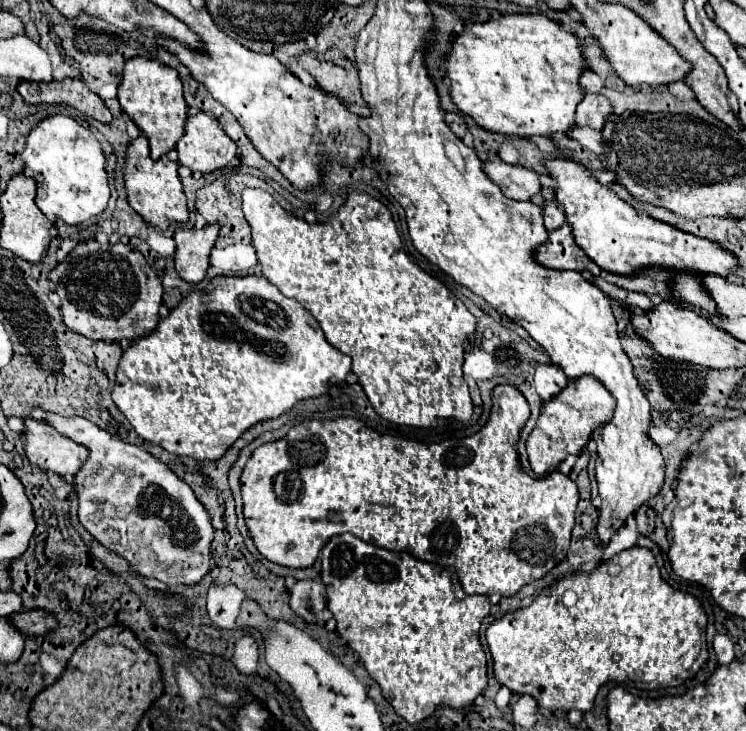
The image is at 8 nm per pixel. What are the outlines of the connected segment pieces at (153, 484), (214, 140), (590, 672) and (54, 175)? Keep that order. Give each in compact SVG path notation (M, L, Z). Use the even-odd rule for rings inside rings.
M48 414L46 422L76 444L88 448L88 458L76 474L76 492L80 500L78 518L82 526L104 548L126 558L132 570L136 570L144 578L156 578L168 588L176 588L180 584L198 584L212 570L210 544L214 540L214 530L210 524L210 516L194 496L192 488L186 482L182 482L166 464L162 464L144 448L114 438L106 430L88 422L86 418L64 418Z
M204 112L188 116L184 136L178 140L176 150L182 166L202 174L228 168L238 160L236 144L226 136L218 120Z
M632 546L620 554L616 554L614 558L610 558L608 562L602 562L594 572L590 574L582 574L582 576L572 576L572 578L564 578L556 584L552 584L548 590L542 590L538 594L538 598L528 606L528 608L520 608L520 610L514 610L512 614L504 614L500 620L494 620L490 624L490 628L486 630L486 640L488 640L488 646L490 646L490 654L492 654L492 662L494 662L494 678L506 686L510 692L514 694L528 694L532 696L538 706L542 710L550 710L550 712L556 712L556 710L578 710L578 712L588 712L594 704L594 698L600 690L600 686L604 686L606 682L618 682L618 684L624 684L624 686L634 686L634 688L640 688L640 690L654 690L654 688L660 688L660 686L680 686L684 684L688 678L692 678L706 662L708 658L708 646L706 646L706 640L704 640L704 630L706 630L706 614L700 606L700 602L686 594L686 592L680 592L680 590L674 590L672 586L668 586L662 576L660 576L660 570L656 566L656 560L654 560L654 554L648 550L648 548L640 548L640 546Z
M62 114L44 118L30 132L22 158L38 184L36 204L50 220L62 218L66 224L74 226L106 210L110 186L102 146L96 136L74 118Z

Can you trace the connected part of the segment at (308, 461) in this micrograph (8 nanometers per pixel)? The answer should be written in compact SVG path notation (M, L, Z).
M500 384L492 390L492 412L490 412L486 426L480 432L476 432L474 436L468 436L468 438L432 442L428 446L422 442L406 440L406 438L392 438L392 436L376 434L370 428L362 426L362 422L356 418L338 418L338 420L328 420L328 422L310 420L310 422L298 424L282 440L258 446L252 452L248 464L242 472L240 482L242 482L242 498L244 498L244 518L246 518L250 536L254 540L254 546L270 562L276 562L276 564L282 564L288 568L308 568L316 562L316 558L328 538L350 532L356 538L362 538L364 542L370 542L374 546L380 546L380 548L386 548L392 552L408 552L408 554L416 556L418 560L456 568L460 584L466 594L514 596L522 586L542 578L544 574L548 574L556 564L560 564L566 558L566 552L570 546L570 532L572 532L574 520L576 520L576 504L578 504L578 488L566 474L556 470L556 472L550 472L548 476L532 478L520 466L518 452L514 450L514 446L516 446L520 430L524 428L528 418L530 418L530 408L528 408L524 394L516 386Z

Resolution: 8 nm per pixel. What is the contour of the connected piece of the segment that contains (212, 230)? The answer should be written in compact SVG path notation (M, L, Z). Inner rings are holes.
M208 224L202 230L182 230L174 234L176 240L176 272L182 280L198 284L206 278L210 266L210 250L218 238L218 224Z

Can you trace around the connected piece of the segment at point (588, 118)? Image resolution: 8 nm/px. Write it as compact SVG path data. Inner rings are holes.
M584 94L584 100L576 108L578 126L590 126L594 130L602 130L608 116L612 114L612 104L602 94Z

